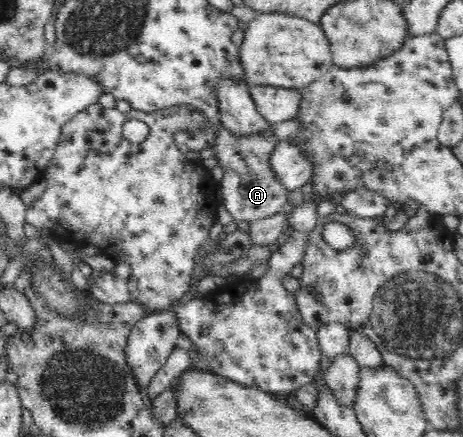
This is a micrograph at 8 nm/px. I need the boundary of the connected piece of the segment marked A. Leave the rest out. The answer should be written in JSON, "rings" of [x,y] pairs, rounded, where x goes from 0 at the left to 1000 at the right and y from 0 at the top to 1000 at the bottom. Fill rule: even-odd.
{"rings":[[[479,291],[467,314],[464,355],[482,382],[482,407],[473,419],[482,444],[479,467],[501,492],[505,506],[533,506],[538,513],[587,497],[605,485],[622,465],[622,437],[590,403],[581,384],[581,359],[600,323],[592,297],[579,314],[505,314],[488,293]]]}

